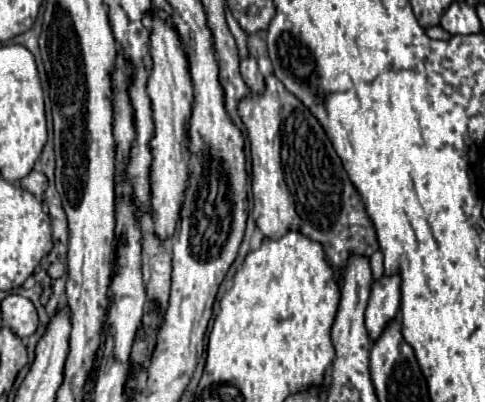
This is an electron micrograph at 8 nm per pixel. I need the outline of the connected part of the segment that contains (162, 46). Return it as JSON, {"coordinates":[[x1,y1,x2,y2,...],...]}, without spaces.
{"coordinates":[[157,16,145,18,143,24,151,30,149,48,153,56,153,70,147,84,147,94,153,104,155,138,151,140,153,164,151,164,151,208,155,234,159,238,169,238,179,220,179,208,183,202,183,188,187,186,187,122,191,116,193,86,189,78,187,58,181,48,177,32,167,20]]}

